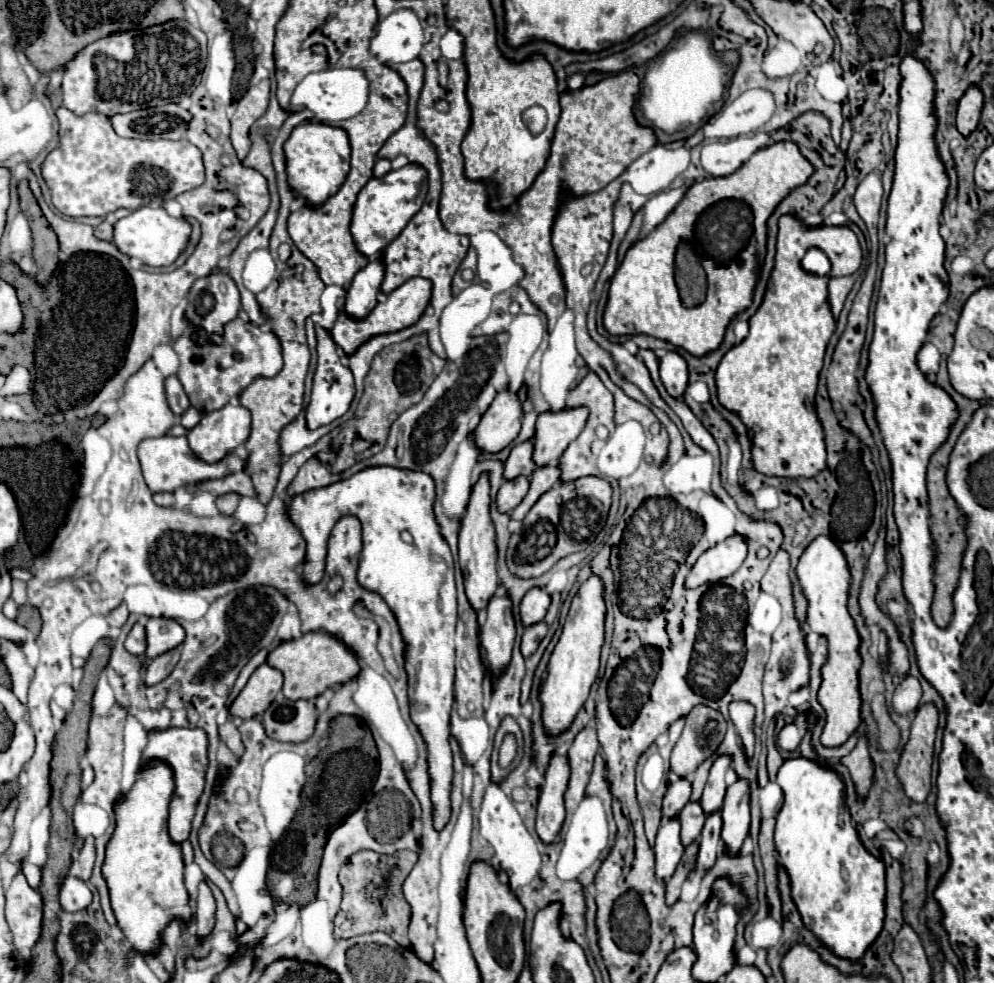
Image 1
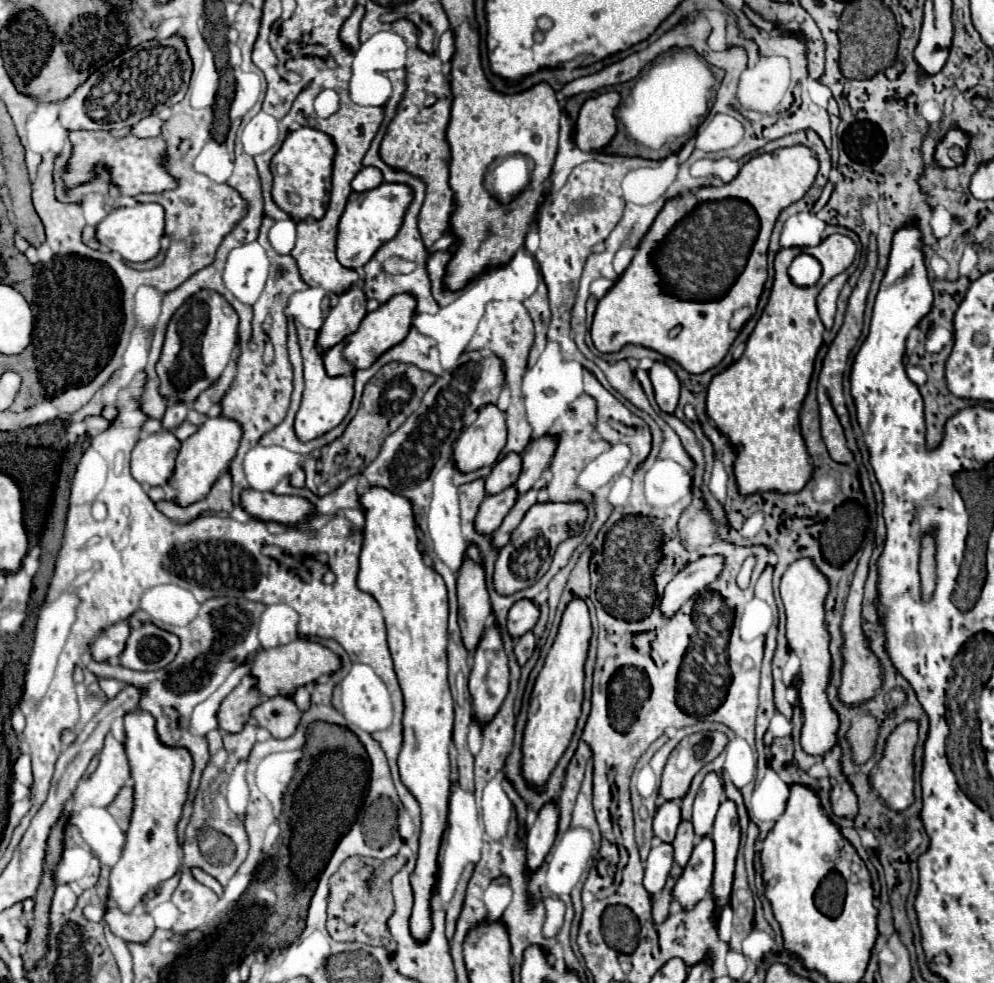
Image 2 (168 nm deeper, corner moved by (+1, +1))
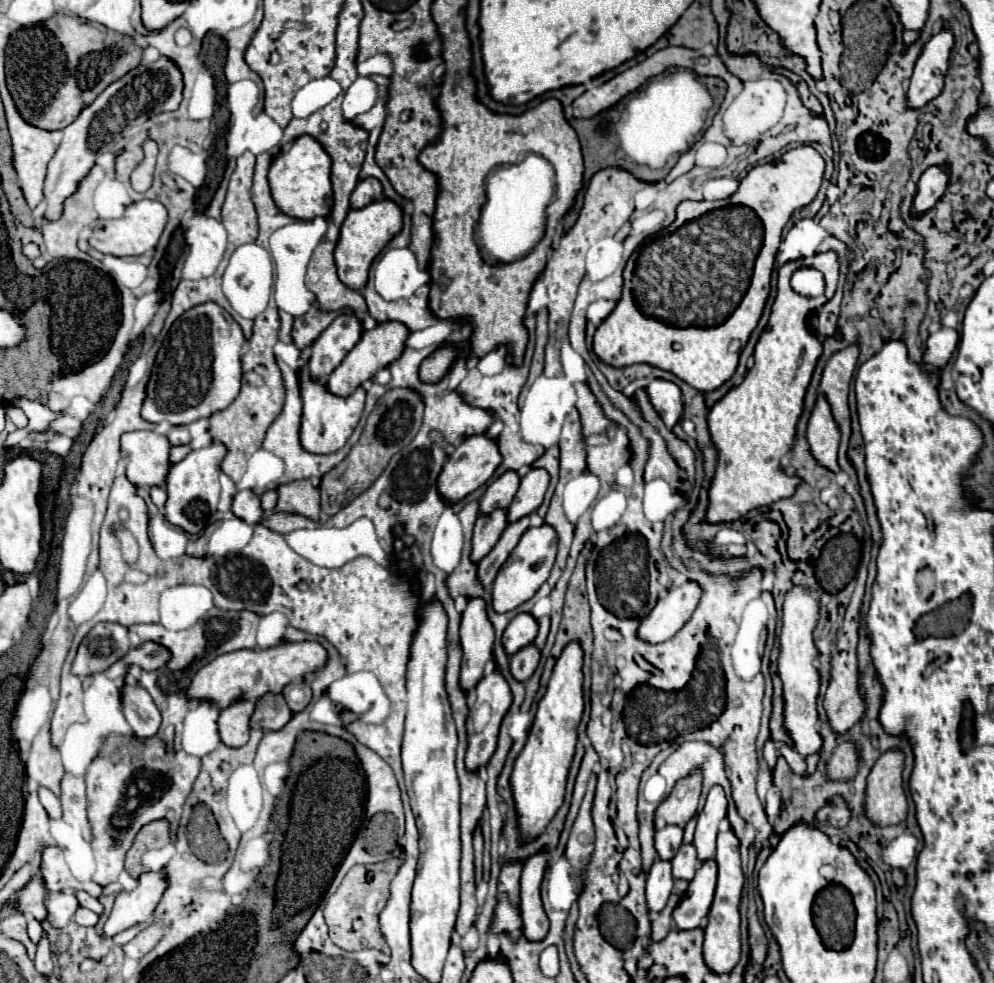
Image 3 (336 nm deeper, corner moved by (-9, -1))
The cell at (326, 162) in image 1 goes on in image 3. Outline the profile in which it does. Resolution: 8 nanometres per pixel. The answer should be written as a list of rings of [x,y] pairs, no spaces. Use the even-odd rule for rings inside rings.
[[[309,134],[293,140],[291,148],[281,152],[269,170],[271,194],[277,208],[299,220],[313,220],[317,216],[327,218],[331,212],[331,158],[315,138]]]

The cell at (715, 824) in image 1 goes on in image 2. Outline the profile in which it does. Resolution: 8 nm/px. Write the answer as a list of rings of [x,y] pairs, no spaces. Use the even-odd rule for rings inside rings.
[[[709,836],[697,840],[693,854],[683,868],[681,878],[673,888],[673,900],[683,908],[691,910],[699,900],[709,896],[713,880],[713,842]]]

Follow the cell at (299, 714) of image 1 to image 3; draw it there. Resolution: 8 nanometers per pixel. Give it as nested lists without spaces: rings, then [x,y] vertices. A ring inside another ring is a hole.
[[[265,694],[257,700],[251,724],[263,730],[281,730],[291,718],[293,712],[289,710],[283,694]]]

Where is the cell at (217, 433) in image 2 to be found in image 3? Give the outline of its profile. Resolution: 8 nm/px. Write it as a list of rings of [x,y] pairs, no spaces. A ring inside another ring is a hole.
[[[211,442],[209,446],[201,448],[201,450],[191,450],[181,462],[177,462],[169,476],[167,476],[167,494],[169,500],[165,504],[165,518],[183,528],[189,534],[199,534],[209,518],[215,514],[217,510],[217,502],[221,496],[221,484],[219,484],[219,474],[221,474],[221,466],[219,462],[223,462],[223,458],[227,456],[227,446],[223,446],[223,442]]]

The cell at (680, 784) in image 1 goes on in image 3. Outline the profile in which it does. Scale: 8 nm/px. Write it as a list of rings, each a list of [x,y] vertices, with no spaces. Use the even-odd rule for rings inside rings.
[[[663,826],[655,834],[655,850],[661,860],[671,860],[683,844],[683,826]]]

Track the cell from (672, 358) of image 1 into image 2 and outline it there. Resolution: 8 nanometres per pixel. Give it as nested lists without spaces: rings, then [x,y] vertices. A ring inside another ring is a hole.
[[[655,362],[649,370],[649,380],[653,384],[657,406],[663,412],[673,414],[679,400],[679,380],[675,372],[665,362]]]

